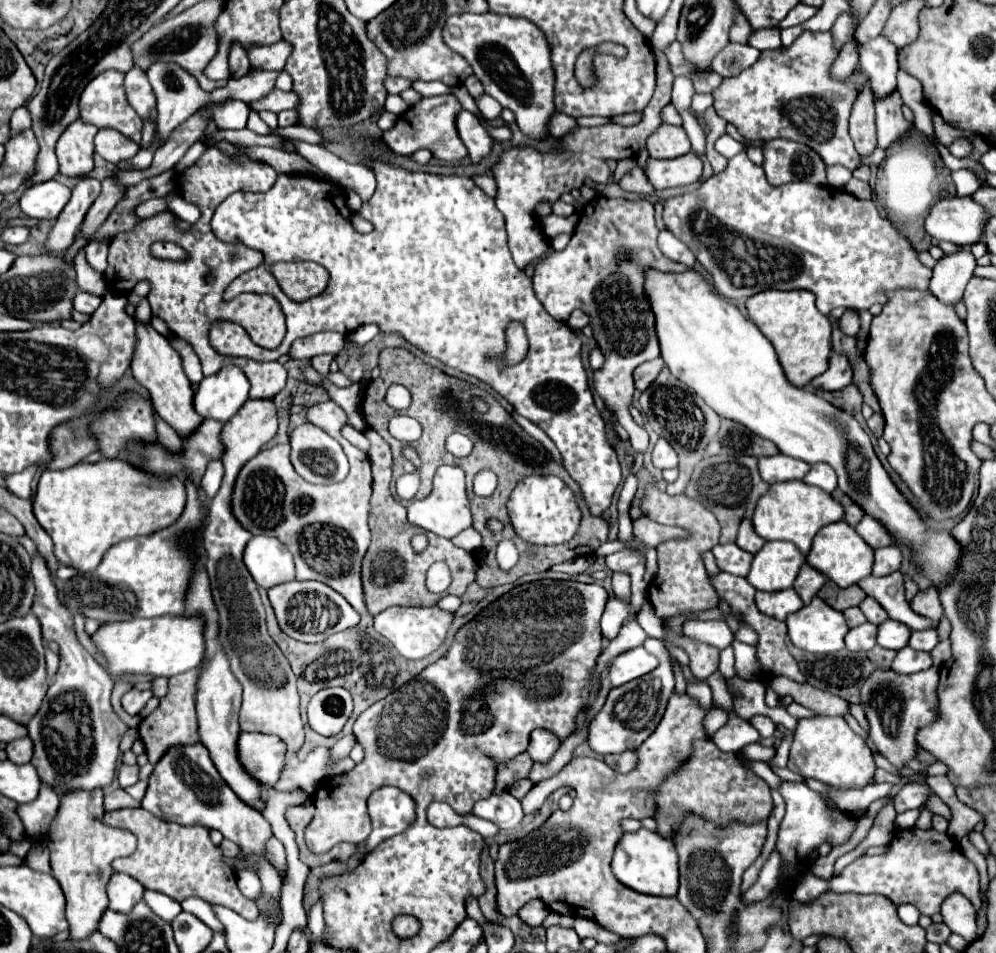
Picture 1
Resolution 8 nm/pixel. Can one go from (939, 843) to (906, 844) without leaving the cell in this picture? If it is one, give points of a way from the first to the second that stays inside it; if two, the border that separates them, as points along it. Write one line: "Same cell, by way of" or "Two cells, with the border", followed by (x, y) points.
Same cell, by way of (924, 844)

